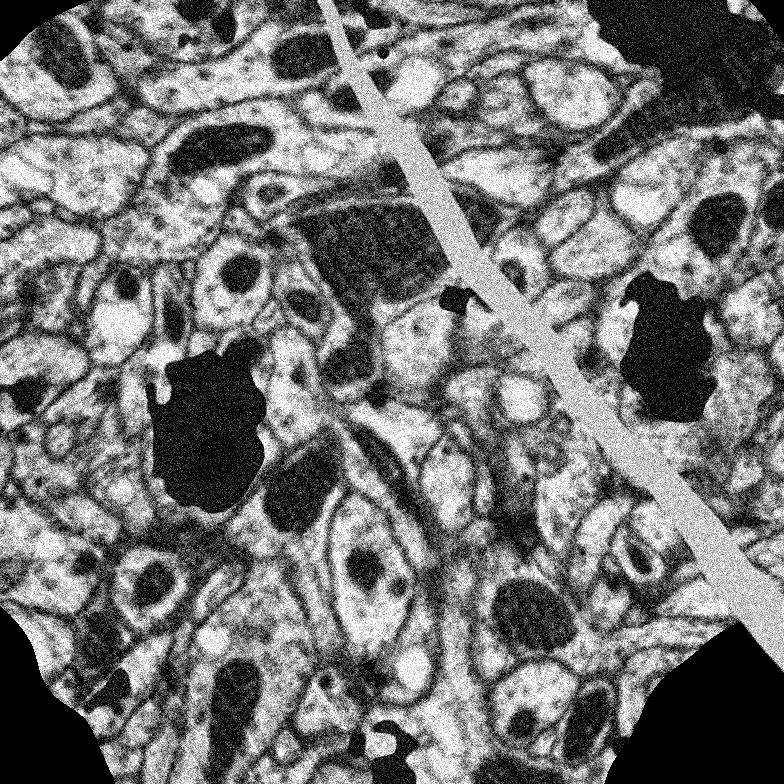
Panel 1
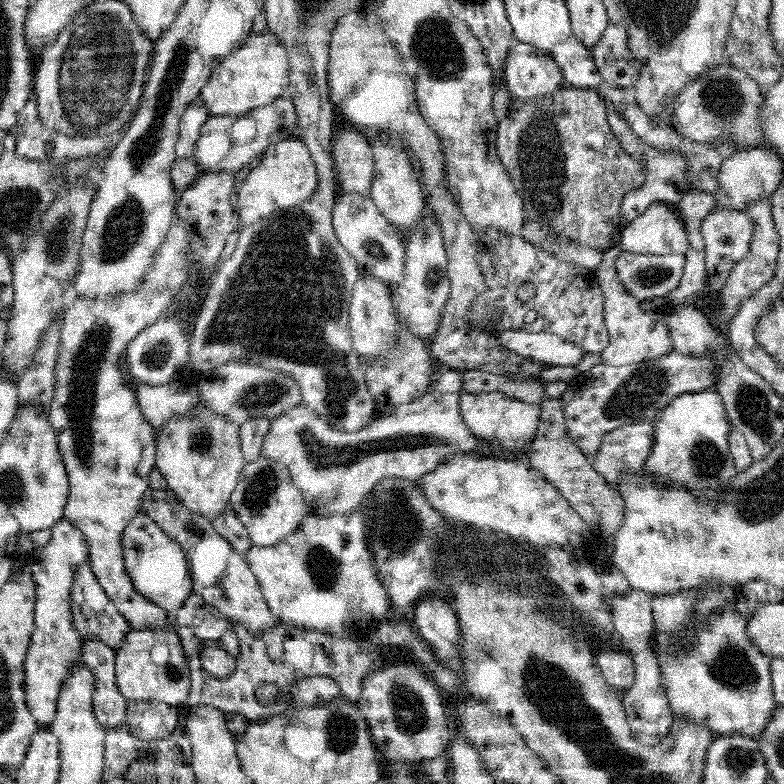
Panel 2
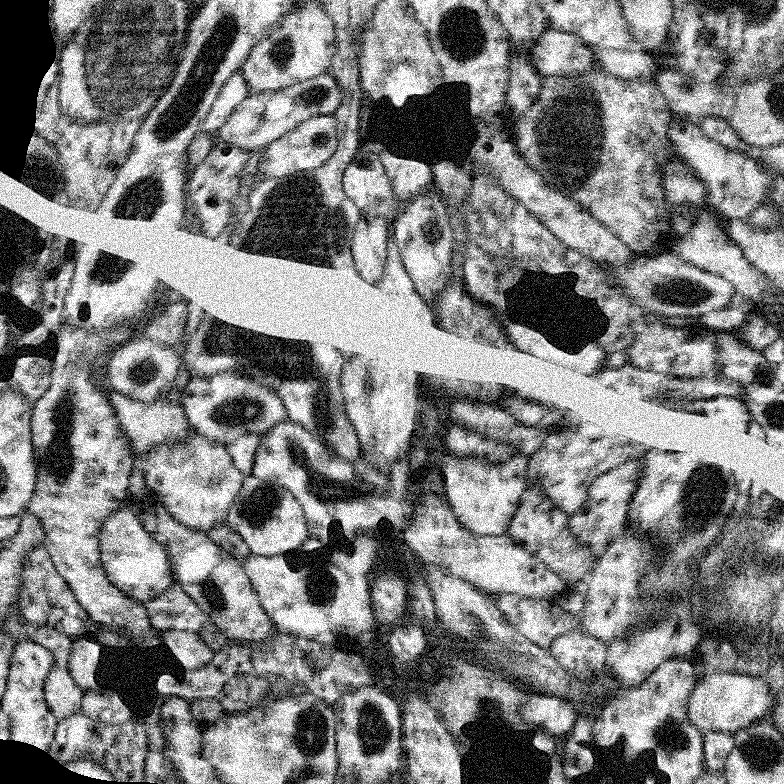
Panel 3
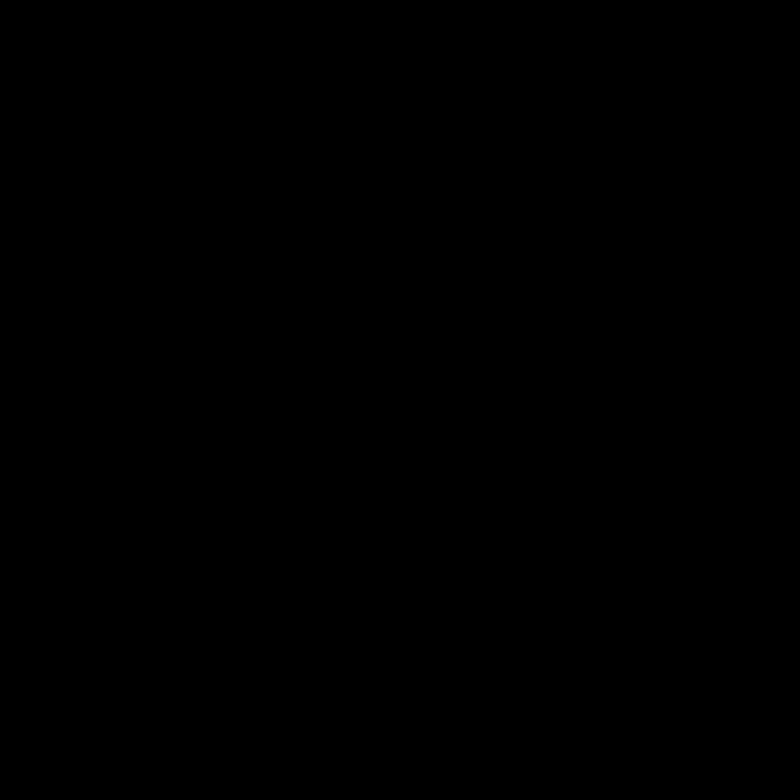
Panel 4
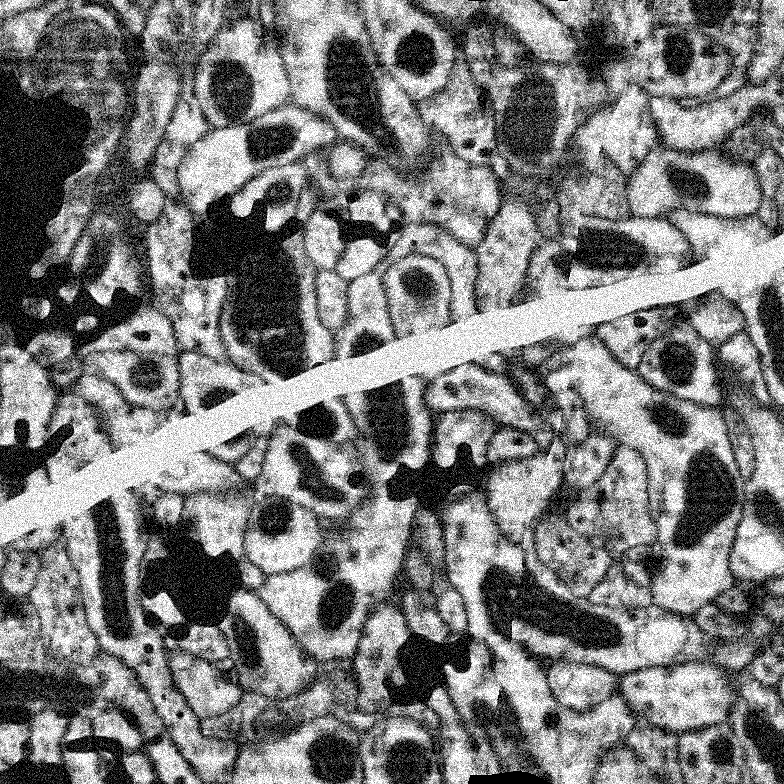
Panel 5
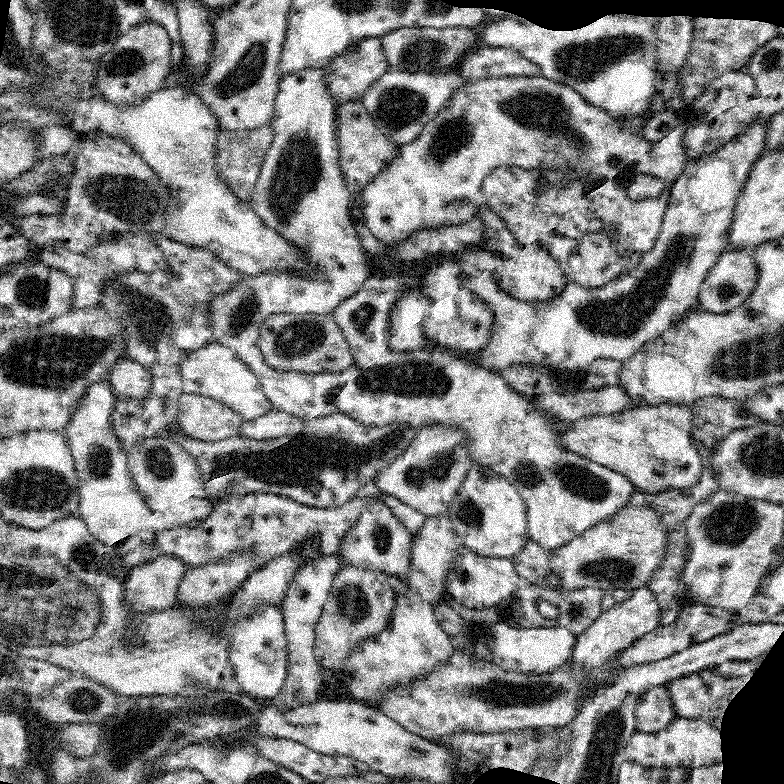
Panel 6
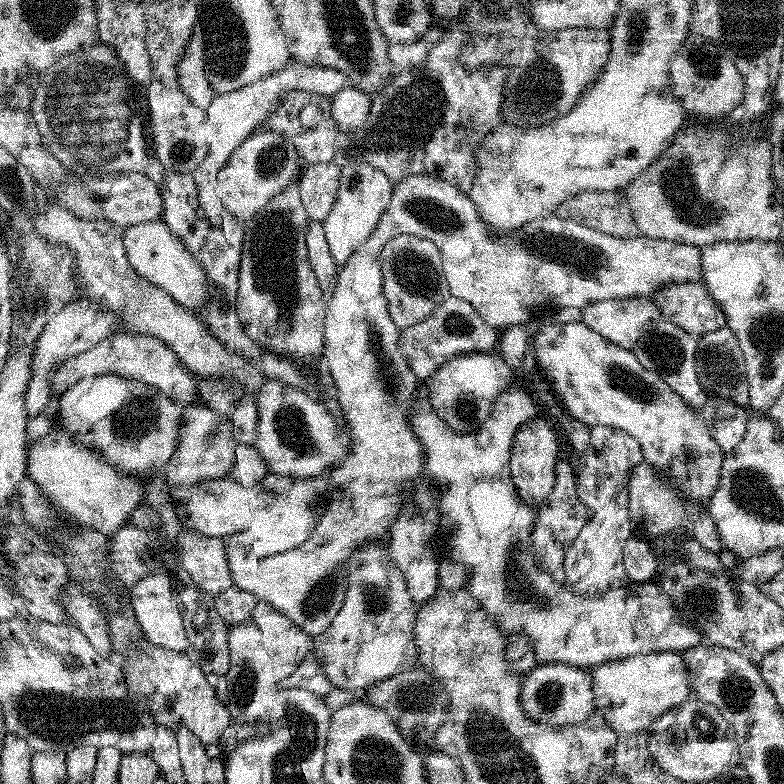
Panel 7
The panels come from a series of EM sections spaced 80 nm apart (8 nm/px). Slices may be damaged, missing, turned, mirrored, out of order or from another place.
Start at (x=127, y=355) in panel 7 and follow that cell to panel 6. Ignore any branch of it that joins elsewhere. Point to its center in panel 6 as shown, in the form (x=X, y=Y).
(x=302, y=607)

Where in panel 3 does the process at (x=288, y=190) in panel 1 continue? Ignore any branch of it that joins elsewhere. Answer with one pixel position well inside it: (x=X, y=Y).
(x=137, y=368)

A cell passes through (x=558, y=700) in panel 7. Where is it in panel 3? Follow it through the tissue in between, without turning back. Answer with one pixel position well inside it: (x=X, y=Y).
(x=555, y=716)

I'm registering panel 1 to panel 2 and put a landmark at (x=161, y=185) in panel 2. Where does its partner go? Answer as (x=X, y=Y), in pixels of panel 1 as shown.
(x=426, y=85)

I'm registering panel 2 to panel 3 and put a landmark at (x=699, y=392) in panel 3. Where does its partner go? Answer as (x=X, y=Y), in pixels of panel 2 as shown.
(x=668, y=387)

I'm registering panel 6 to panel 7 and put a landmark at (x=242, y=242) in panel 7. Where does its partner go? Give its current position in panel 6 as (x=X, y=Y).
(x=268, y=489)

